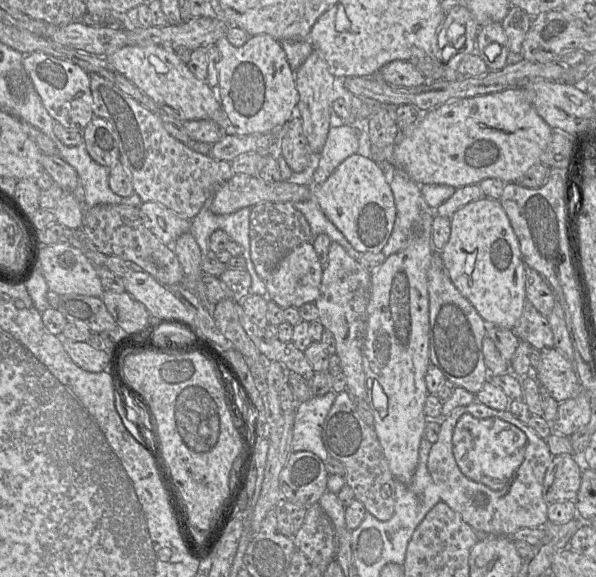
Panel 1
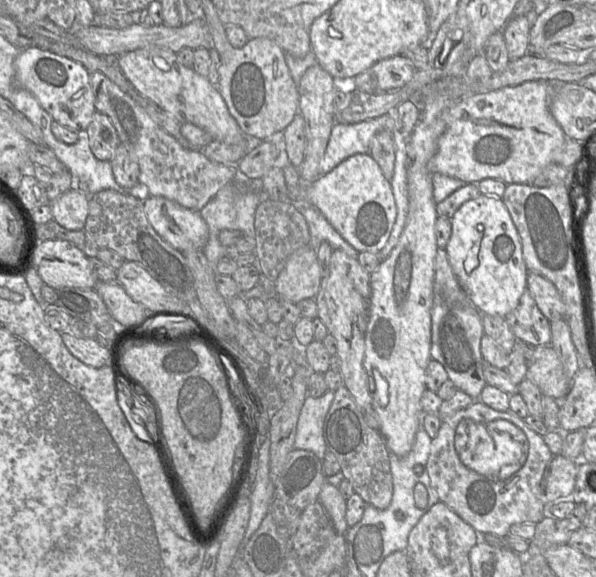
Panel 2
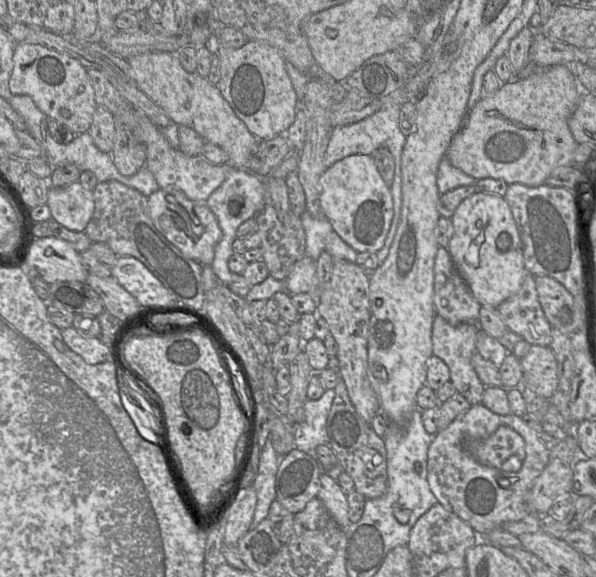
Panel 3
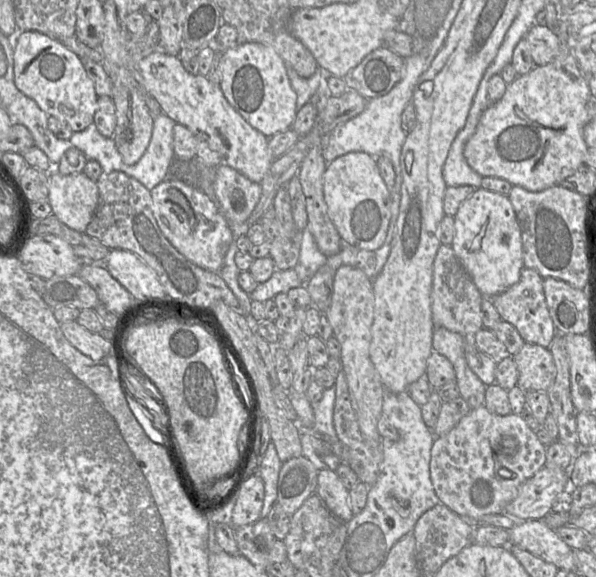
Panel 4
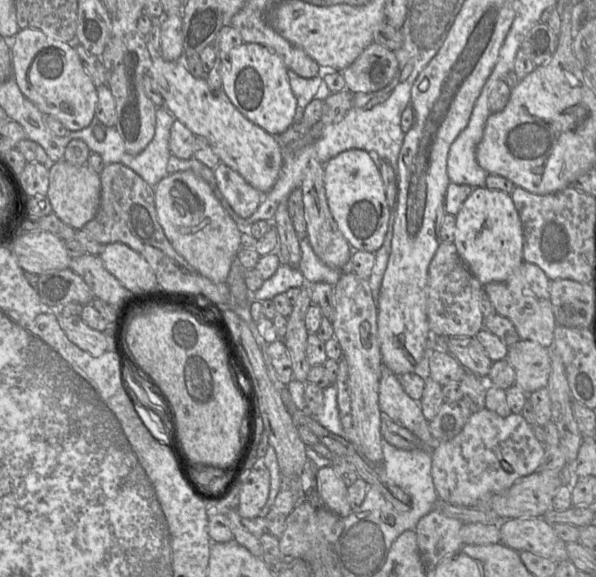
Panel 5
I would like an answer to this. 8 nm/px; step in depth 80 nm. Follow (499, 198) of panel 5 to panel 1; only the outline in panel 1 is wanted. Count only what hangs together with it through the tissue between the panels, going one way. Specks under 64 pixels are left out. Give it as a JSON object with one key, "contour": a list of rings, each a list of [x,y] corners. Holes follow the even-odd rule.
{"contour":[[[481,197],[459,208],[450,221],[449,240],[439,253],[444,270],[488,325],[513,329],[526,302],[526,265],[500,200]]]}

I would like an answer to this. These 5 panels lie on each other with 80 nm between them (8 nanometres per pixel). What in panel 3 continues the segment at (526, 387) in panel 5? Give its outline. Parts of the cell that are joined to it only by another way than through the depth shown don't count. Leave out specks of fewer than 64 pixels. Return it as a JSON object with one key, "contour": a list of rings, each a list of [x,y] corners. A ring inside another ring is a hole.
{"contour":[[[531,345],[520,363],[523,369],[521,386],[550,399],[558,385],[558,364],[550,346]]]}

